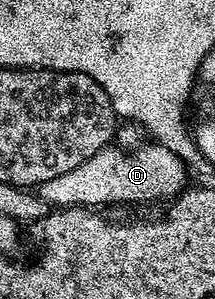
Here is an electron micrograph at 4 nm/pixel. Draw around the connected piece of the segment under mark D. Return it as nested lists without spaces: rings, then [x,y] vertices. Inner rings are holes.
[[[148,141],[131,149],[125,149],[119,145],[103,147],[98,153],[94,153],[94,157],[86,157],[86,161],[82,161],[82,165],[70,169],[70,173],[61,173],[59,177],[54,177],[52,180],[40,184],[38,194],[43,203],[47,203],[54,209],[62,207],[108,209],[104,207],[110,206],[111,203],[150,203],[154,199],[171,201],[185,190],[189,183],[190,172],[184,160],[174,153],[170,153],[170,149],[166,149],[161,143]]]

